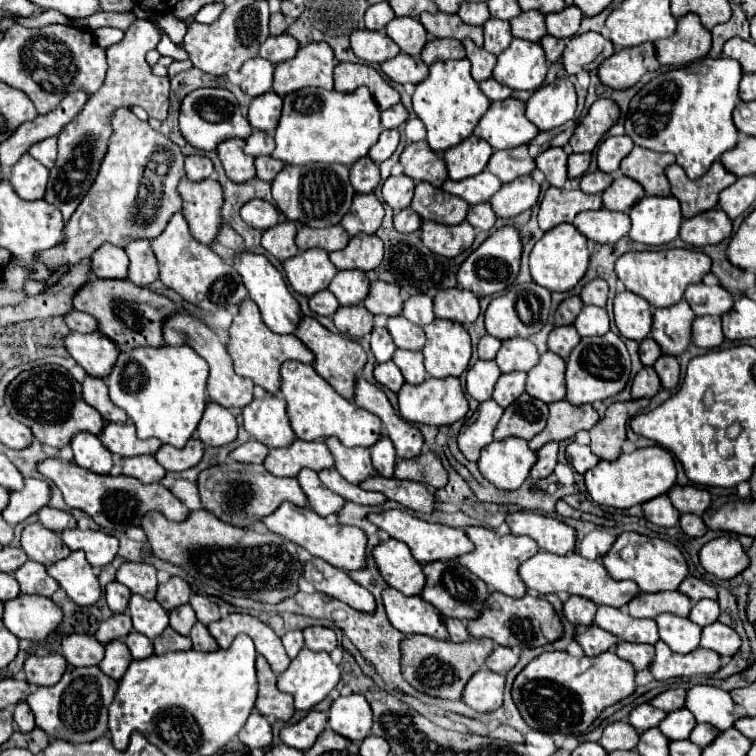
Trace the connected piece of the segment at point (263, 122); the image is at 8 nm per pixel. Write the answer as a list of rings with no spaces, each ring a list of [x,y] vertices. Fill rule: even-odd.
[[[267,91],[255,97],[249,105],[247,119],[251,121],[251,127],[255,129],[275,131],[279,117],[281,117],[281,97],[273,91]]]

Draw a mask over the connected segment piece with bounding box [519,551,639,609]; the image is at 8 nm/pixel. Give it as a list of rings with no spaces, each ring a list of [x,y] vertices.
[[[539,551],[535,557],[527,559],[519,567],[519,575],[529,589],[539,591],[541,595],[567,591],[571,595],[585,597],[597,605],[609,605],[609,607],[617,607],[617,609],[625,607],[639,593],[635,581],[615,581],[609,577],[607,569],[599,561],[589,561],[577,553],[567,553],[561,557],[561,555]]]

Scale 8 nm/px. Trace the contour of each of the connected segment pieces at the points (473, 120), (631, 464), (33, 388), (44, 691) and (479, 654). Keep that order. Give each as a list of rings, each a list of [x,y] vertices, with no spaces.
[[[469,59],[459,61],[437,61],[429,67],[427,79],[417,83],[413,93],[413,111],[427,127],[427,143],[433,151],[443,153],[453,145],[467,139],[479,119],[489,109],[489,99],[481,93],[479,85],[473,81]]]
[[[645,447],[637,449],[629,455],[619,455],[615,461],[599,461],[593,469],[585,473],[585,487],[591,499],[599,505],[629,509],[633,505],[641,505],[653,497],[667,493],[675,485],[675,463],[669,451],[663,447]]]
[[[41,365],[37,369],[23,371],[7,387],[5,405],[17,421],[25,423],[33,431],[35,439],[55,449],[69,445],[75,433],[87,431],[99,435],[103,429],[103,417],[81,397],[81,383],[75,381],[73,375],[61,365]]]
[[[69,667],[57,685],[37,687],[37,691],[27,697],[27,703],[35,715],[37,727],[41,727],[49,737],[63,739],[69,743],[85,743],[107,735],[107,707],[109,701],[113,701],[115,691],[117,691],[117,681],[101,673],[99,667]]]
[[[407,635],[401,641],[401,673],[409,685],[417,691],[427,693],[431,697],[441,699],[461,699],[463,687],[467,685],[469,677],[477,673],[485,665],[485,657],[495,649],[495,643],[489,639],[469,639],[465,643],[453,641],[439,641],[427,635]]]

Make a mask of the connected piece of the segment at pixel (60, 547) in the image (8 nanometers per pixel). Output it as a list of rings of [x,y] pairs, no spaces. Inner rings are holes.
[[[29,523],[21,533],[21,549],[29,559],[43,563],[45,567],[65,559],[71,551],[61,541],[59,533],[49,531],[41,523]]]

